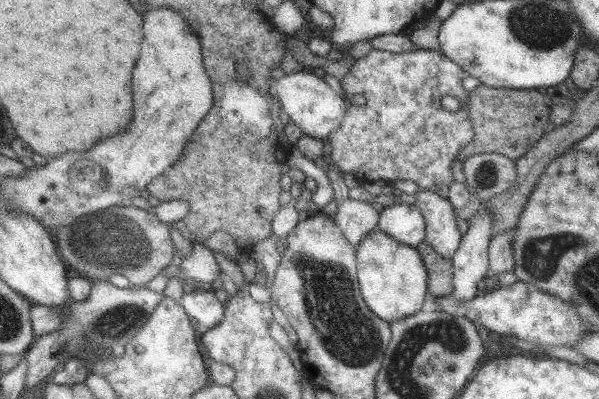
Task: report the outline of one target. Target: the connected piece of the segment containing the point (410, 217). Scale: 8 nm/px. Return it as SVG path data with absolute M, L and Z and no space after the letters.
M392 204L379 212L376 224L393 240L416 247L424 240L425 221L415 204Z

